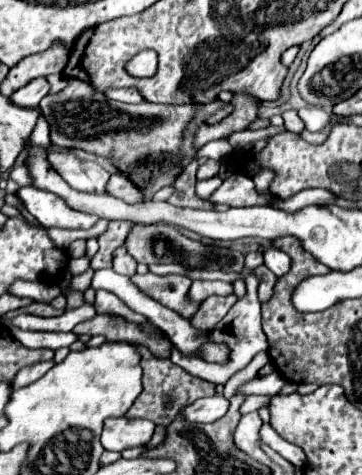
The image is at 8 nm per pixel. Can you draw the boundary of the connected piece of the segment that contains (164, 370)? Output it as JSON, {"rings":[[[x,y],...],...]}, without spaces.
{"rings":[[[135,346],[135,348],[141,354],[143,392],[137,396],[133,406],[127,410],[125,418],[144,418],[151,420],[156,425],[169,426],[183,406],[189,406],[193,400],[199,400],[203,396],[215,394],[213,382],[191,376],[181,367],[173,364],[170,359],[153,358],[153,354],[145,346]]]}

